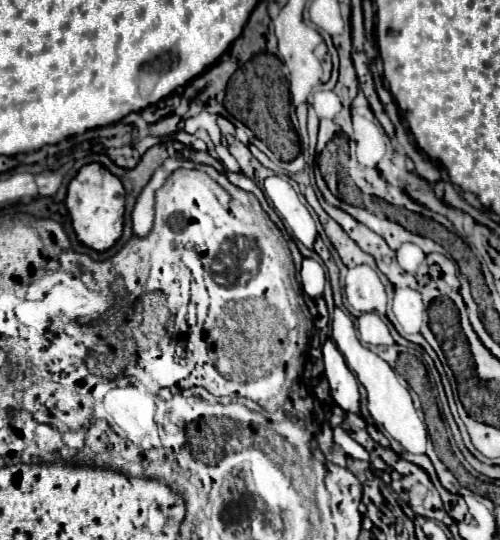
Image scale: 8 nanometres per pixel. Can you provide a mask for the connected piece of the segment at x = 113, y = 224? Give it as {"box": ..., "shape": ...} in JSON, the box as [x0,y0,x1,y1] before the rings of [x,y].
{"box":[66,163,124,251],"shape":[[[88,163],[78,171],[78,175],[68,185],[66,207],[72,219],[72,227],[84,245],[96,251],[104,251],[116,243],[124,225],[124,195],[122,181],[104,165]]]}

